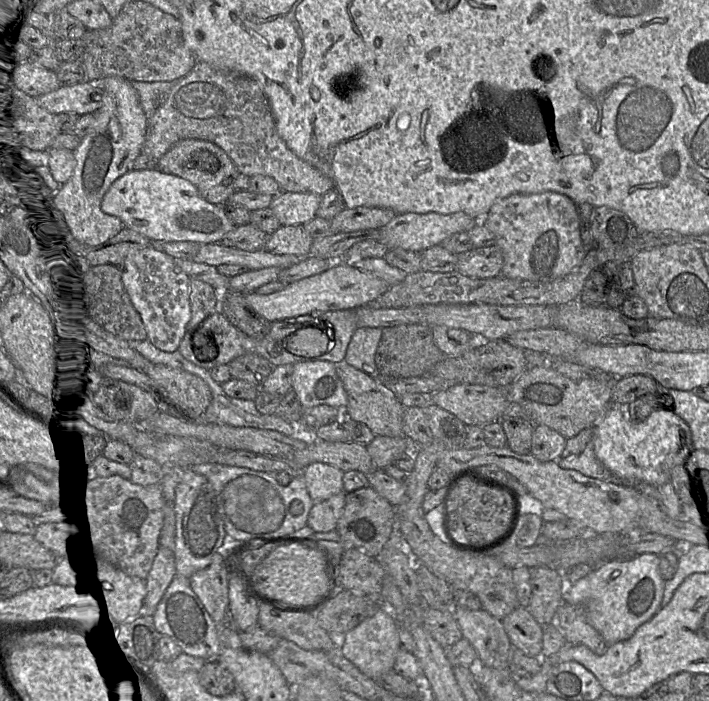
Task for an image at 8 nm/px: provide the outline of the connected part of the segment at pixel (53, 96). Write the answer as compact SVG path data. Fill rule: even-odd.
M90 82L60 87L35 96L40 104L51 111L73 112L77 115L92 114L102 105L102 90L94 87Z

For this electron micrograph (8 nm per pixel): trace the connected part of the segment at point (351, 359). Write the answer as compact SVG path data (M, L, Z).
M357 328L349 342L343 361L373 378L381 377L375 364L375 354L382 333L382 328Z

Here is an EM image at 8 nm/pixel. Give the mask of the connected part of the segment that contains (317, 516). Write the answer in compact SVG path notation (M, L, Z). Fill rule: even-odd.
M344 492L332 495L326 500L315 503L309 512L307 526L314 532L330 532L336 530L344 505Z

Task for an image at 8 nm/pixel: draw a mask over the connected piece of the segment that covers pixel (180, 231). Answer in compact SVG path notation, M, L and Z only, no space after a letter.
M157 169L128 171L112 183L100 207L104 213L119 218L124 227L147 237L151 242L220 243L235 226L224 209L203 199L192 183Z

